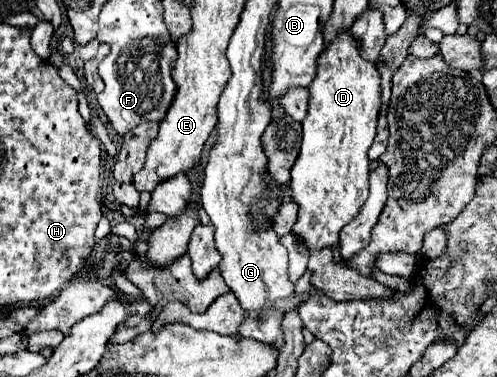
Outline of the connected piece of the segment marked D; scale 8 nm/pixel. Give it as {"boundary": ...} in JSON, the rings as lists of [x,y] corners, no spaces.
{"boundary":[[[350,31],[338,33],[336,39],[318,57],[318,73],[308,87],[310,105],[302,121],[304,137],[300,155],[292,167],[292,193],[300,205],[294,233],[304,241],[308,251],[334,247],[340,229],[358,215],[368,197],[368,149],[376,135],[380,111],[380,73],[372,61],[362,59],[360,43]]]}

